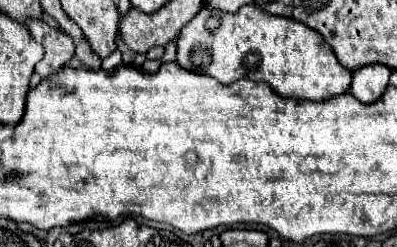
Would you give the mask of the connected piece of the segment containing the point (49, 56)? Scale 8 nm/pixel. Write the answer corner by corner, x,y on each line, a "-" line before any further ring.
38,18
26,20
26,28
32,32
32,36
44,46
46,54
36,64
36,72
46,78
48,74
62,68
72,56
74,56
74,44
70,42
70,36
66,36
62,30
48,26
46,22

